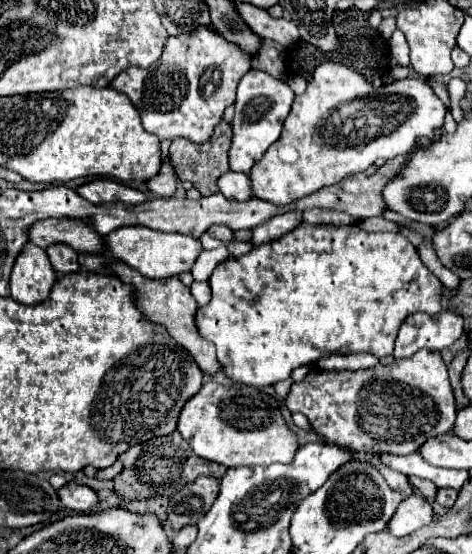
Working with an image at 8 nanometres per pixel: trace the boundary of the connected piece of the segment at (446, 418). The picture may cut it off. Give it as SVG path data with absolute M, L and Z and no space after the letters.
M426 349L416 351L408 359L396 359L392 365L376 365L358 371L326 371L314 367L300 383L292 383L290 393L286 397L286 407L290 409L290 413L304 413L310 421L312 431L324 441L362 453L414 453L428 439L448 433L450 427L454 427L456 419L456 401L452 385L448 381L446 363L442 361L438 351Z

